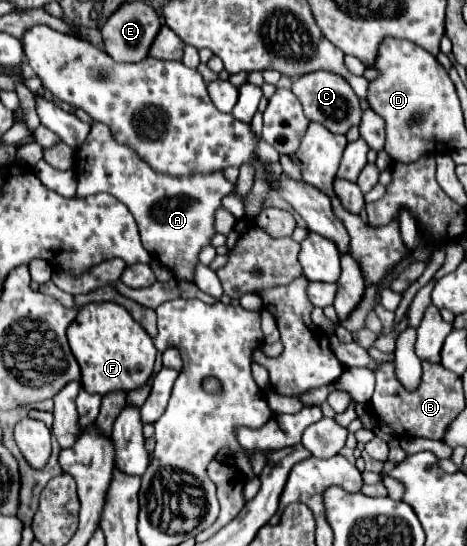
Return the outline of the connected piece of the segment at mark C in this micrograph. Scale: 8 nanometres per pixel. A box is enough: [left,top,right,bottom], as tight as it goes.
[292,72,362,134]

